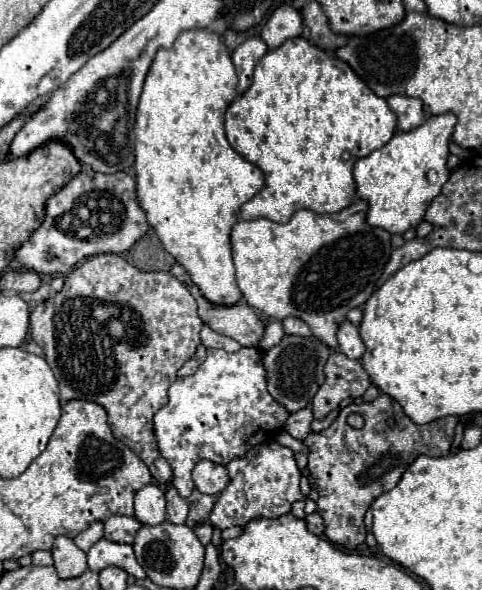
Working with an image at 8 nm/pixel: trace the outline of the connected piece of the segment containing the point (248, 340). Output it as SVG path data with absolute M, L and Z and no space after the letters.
M175 263L171 267L171 275L175 275L179 281L183 281L189 291L193 293L197 305L199 305L199 317L217 333L233 337L241 347L257 347L263 333L265 333L265 323L259 317L259 313L249 307L245 301L239 301L235 305L217 305L205 299L197 285L191 281L189 273Z

